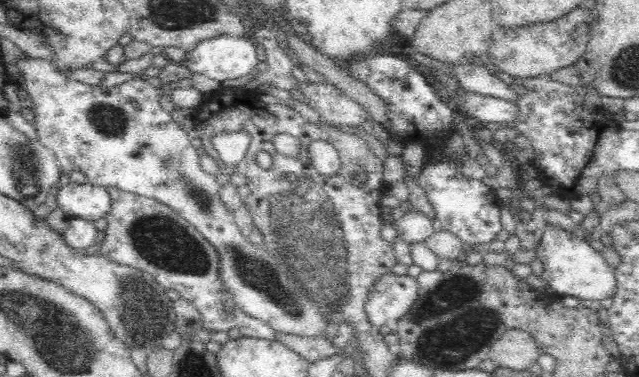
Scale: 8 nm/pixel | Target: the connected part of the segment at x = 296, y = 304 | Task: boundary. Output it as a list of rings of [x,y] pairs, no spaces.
[[[26,57],[27,60],[22,60],[17,66],[23,75],[23,80],[21,82],[25,87],[25,91],[34,104],[33,126],[37,131],[37,140],[48,149],[53,150],[53,153],[57,158],[57,165],[59,169],[61,169],[60,174],[68,175],[70,172],[77,171],[84,174],[86,178],[88,178],[88,183],[91,185],[106,189],[114,187],[127,193],[153,198],[154,201],[161,202],[167,207],[170,207],[170,209],[178,213],[184,218],[184,220],[188,221],[191,225],[194,225],[194,228],[199,231],[206,241],[214,247],[214,250],[217,251],[218,255],[220,255],[220,280],[222,280],[222,286],[232,294],[233,301],[236,301],[238,307],[241,307],[246,315],[250,315],[250,318],[262,319],[262,322],[269,323],[270,327],[273,327],[274,333],[308,337],[308,339],[318,339],[318,337],[325,336],[328,340],[336,334],[335,332],[337,331],[333,330],[333,328],[336,327],[333,326],[332,321],[327,321],[327,318],[323,316],[323,309],[320,308],[318,302],[310,299],[310,296],[306,296],[304,292],[298,292],[298,285],[294,284],[294,281],[290,281],[290,273],[286,273],[286,265],[282,265],[282,263],[278,261],[278,257],[274,257],[274,255],[268,253],[265,246],[259,247],[256,243],[252,243],[249,237],[245,237],[242,234],[242,230],[239,229],[238,223],[236,222],[235,211],[228,208],[223,203],[221,197],[222,185],[218,182],[216,175],[211,175],[210,173],[205,172],[202,167],[202,163],[200,162],[201,149],[192,144],[192,139],[188,136],[188,132],[184,130],[184,127],[180,123],[172,118],[172,114],[160,106],[160,102],[158,102],[160,97],[158,88],[148,84],[143,77],[132,78],[123,83],[109,87],[106,86],[105,88],[102,86],[91,86],[84,82],[70,80],[65,76],[62,76],[57,70],[52,68],[52,63],[50,61],[42,58]]]

